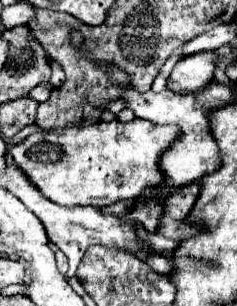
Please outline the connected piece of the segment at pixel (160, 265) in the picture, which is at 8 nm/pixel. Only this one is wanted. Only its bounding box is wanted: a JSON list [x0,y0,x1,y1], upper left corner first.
[149,254,174,275]

